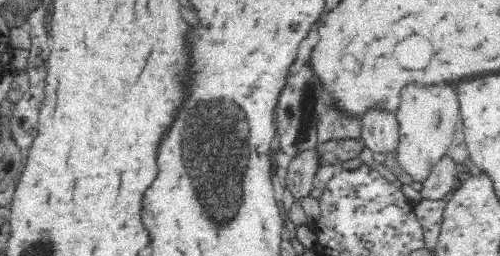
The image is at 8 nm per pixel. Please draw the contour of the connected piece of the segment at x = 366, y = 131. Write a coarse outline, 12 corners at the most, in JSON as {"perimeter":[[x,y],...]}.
{"perimeter":[[395,111],[360,113],[360,138],[373,152],[395,151]]}

